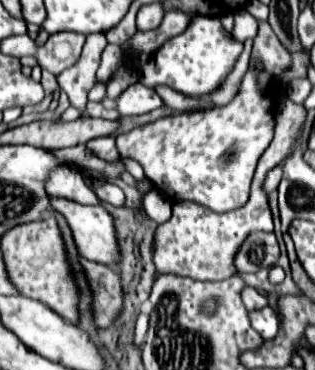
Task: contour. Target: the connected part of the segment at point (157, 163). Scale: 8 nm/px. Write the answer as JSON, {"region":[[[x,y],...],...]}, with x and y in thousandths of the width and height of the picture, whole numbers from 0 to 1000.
{"region":[[[781,195],[756,259],[724,286],[533,314],[368,368],[381,422],[444,438],[489,508],[552,541],[622,546],[692,578],[768,562],[813,443],[870,362],[870,259],[832,254],[813,211],[819,200]]]}

